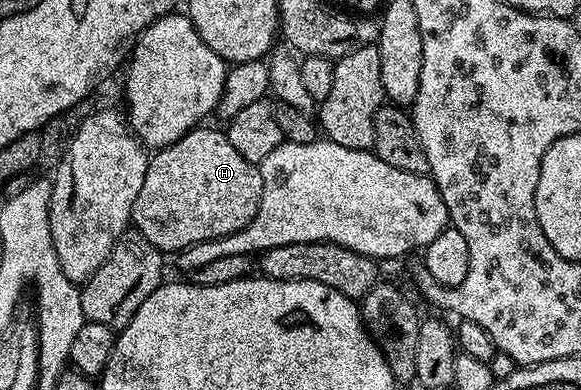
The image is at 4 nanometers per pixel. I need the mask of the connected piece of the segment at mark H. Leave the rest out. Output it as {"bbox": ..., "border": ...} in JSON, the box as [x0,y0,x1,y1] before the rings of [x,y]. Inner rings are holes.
{"bbox":[131,127,263,255],"border":[[[207,127],[191,129],[181,139],[158,150],[148,160],[145,183],[141,183],[137,203],[133,203],[131,225],[141,235],[145,235],[145,239],[149,239],[153,247],[167,255],[175,255],[188,249],[190,245],[221,239],[241,231],[253,220],[261,207],[263,180],[258,164],[237,152],[222,128],[203,128]]]}

